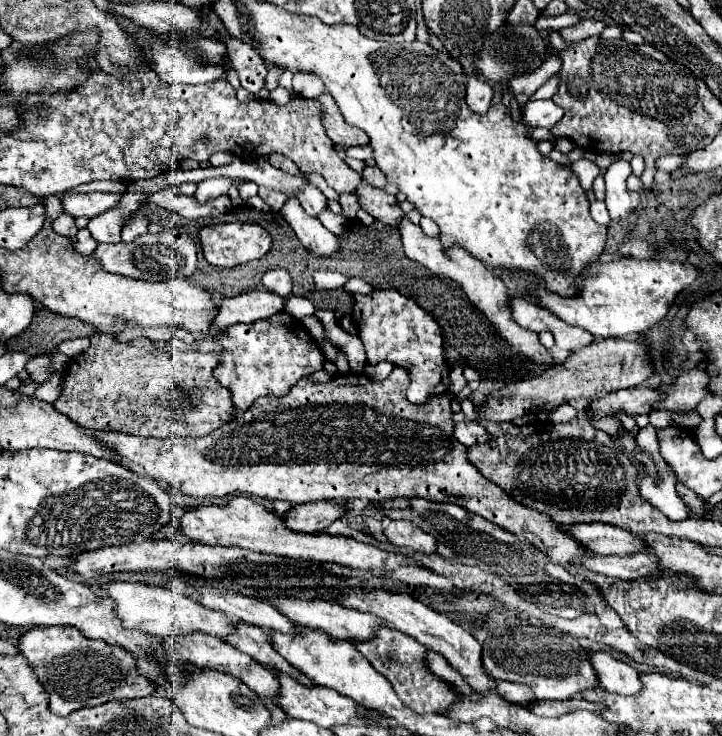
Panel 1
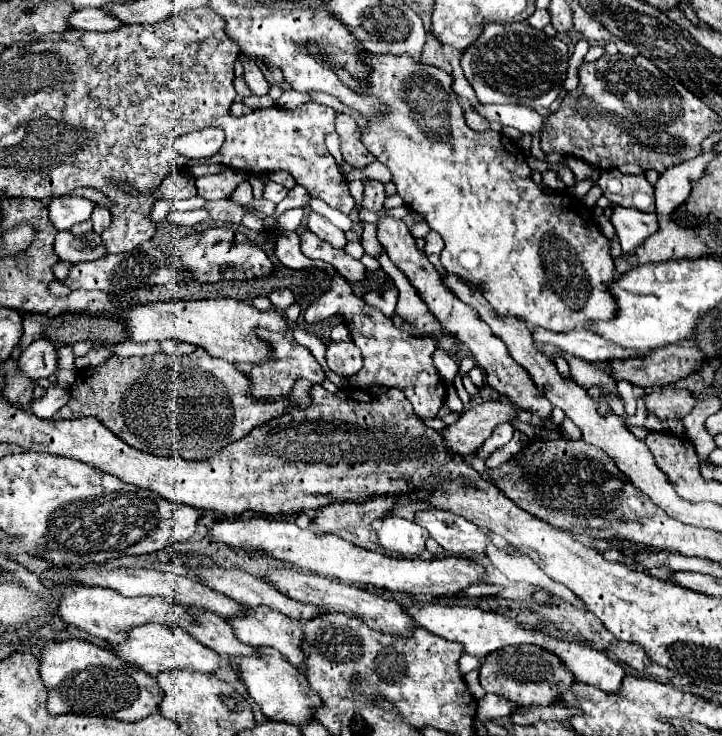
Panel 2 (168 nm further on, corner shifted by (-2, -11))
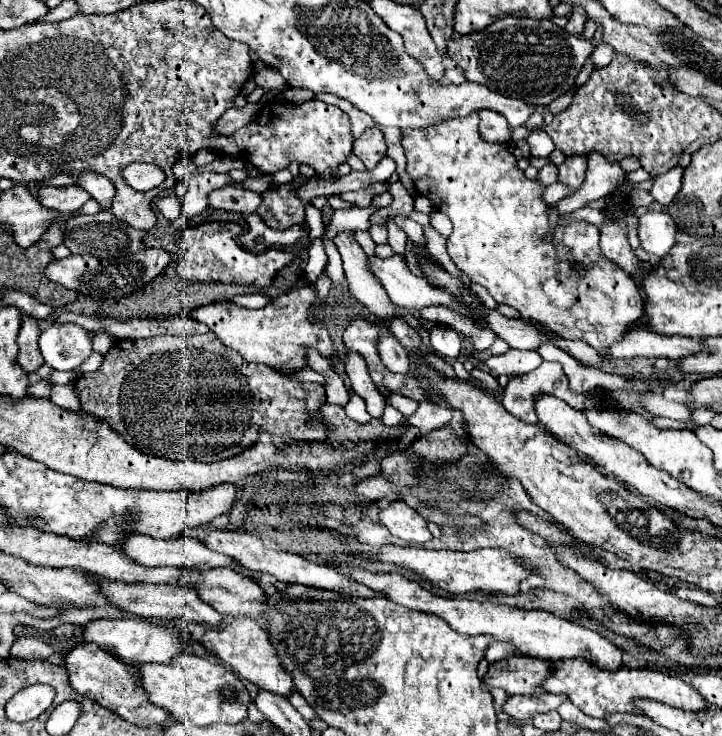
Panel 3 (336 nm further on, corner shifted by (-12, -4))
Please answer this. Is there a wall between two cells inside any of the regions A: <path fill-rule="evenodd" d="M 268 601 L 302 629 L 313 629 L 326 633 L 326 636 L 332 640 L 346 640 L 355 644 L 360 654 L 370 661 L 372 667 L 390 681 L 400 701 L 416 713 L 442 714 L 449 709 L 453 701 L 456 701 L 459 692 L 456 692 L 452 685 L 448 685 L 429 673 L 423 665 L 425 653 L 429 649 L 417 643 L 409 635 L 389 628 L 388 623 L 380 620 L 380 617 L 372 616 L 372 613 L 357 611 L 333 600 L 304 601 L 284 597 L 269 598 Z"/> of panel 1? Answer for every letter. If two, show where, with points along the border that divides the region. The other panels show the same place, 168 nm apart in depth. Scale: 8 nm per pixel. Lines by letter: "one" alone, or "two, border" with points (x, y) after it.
A: two, border (388, 628), (383, 626), (369, 640), (355, 644)

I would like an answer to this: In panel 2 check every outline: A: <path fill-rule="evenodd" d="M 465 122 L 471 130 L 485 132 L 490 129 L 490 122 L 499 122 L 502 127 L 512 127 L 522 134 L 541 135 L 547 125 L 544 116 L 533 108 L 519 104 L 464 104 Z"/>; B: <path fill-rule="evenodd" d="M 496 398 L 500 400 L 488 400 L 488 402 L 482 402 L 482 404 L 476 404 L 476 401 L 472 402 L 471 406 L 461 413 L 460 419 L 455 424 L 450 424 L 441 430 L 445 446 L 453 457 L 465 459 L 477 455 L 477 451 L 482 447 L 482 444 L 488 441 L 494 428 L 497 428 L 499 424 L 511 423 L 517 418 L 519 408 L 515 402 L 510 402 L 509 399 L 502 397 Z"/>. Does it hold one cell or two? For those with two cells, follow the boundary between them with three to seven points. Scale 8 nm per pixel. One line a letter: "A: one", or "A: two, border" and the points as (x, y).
A: two, border (471, 105), (480, 114), (489, 123)
B: one

